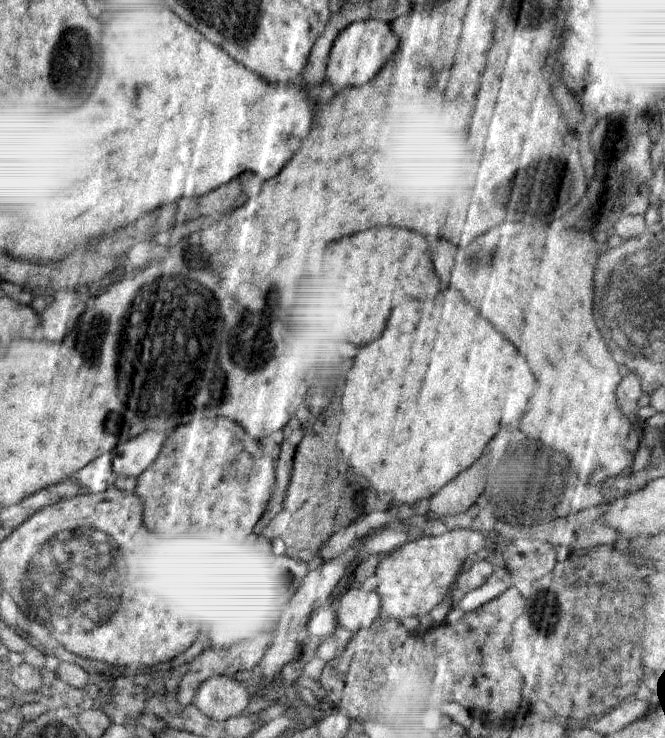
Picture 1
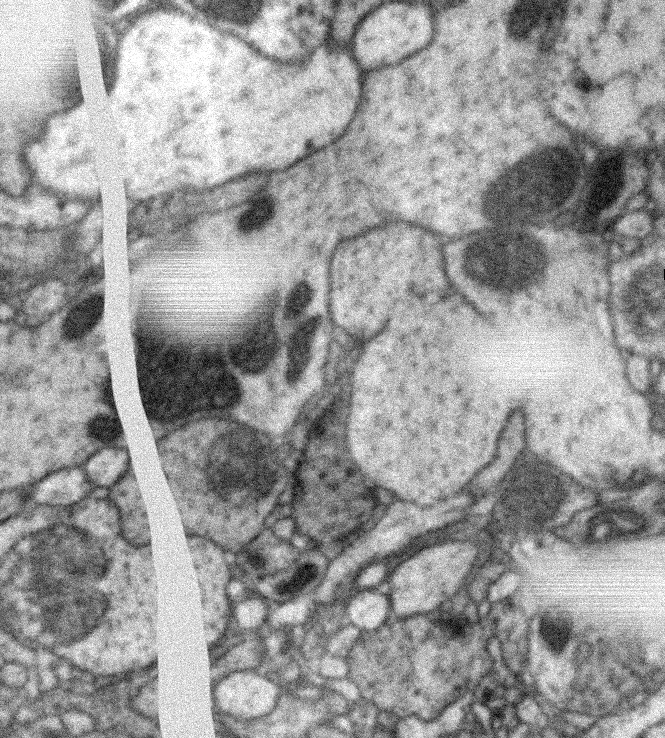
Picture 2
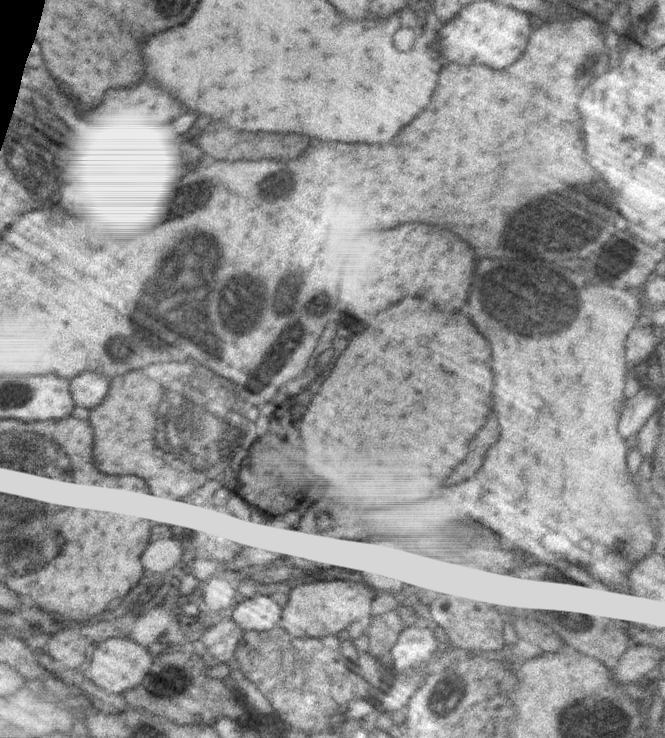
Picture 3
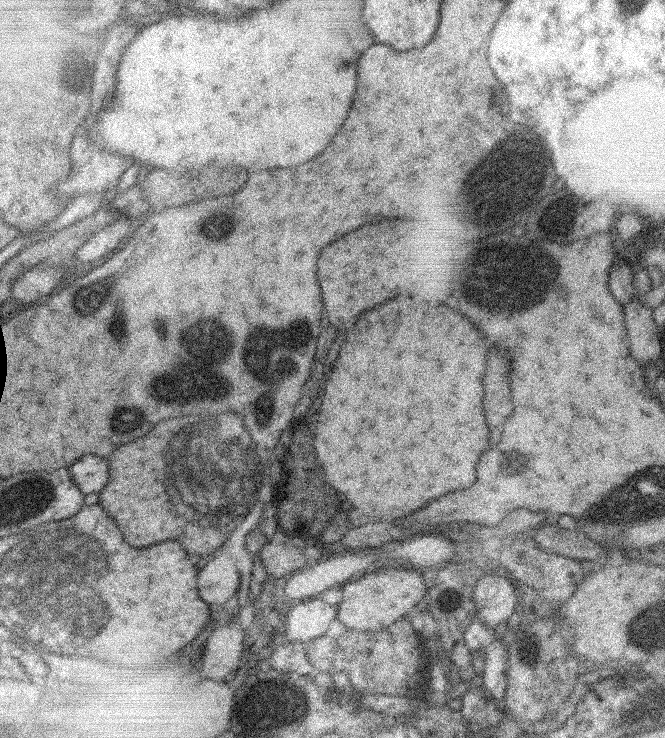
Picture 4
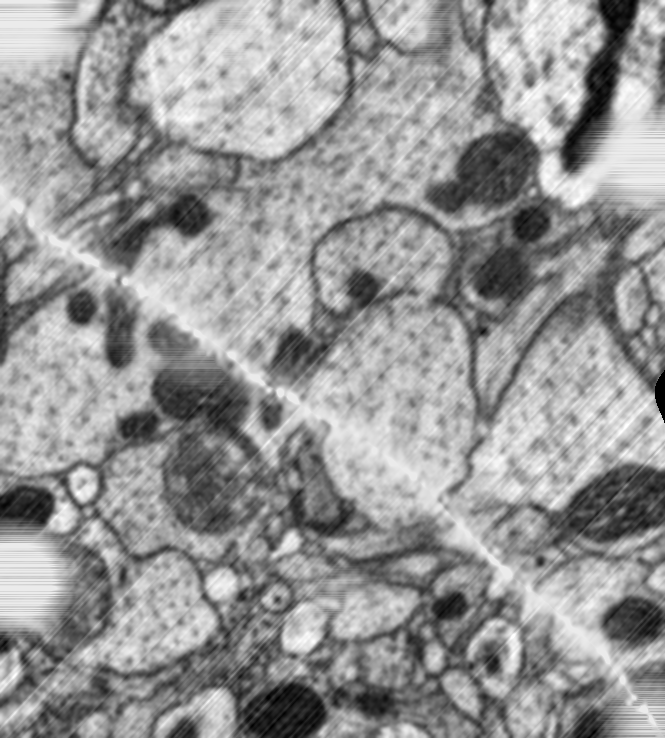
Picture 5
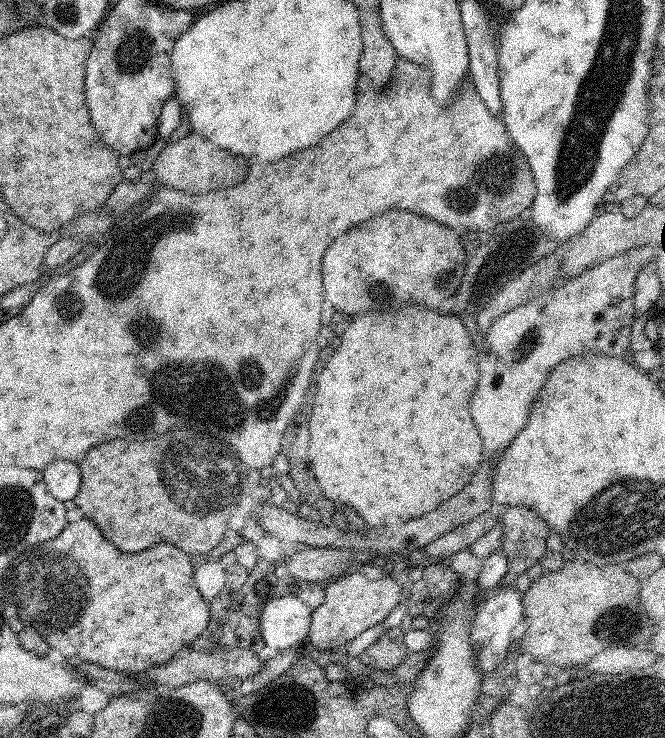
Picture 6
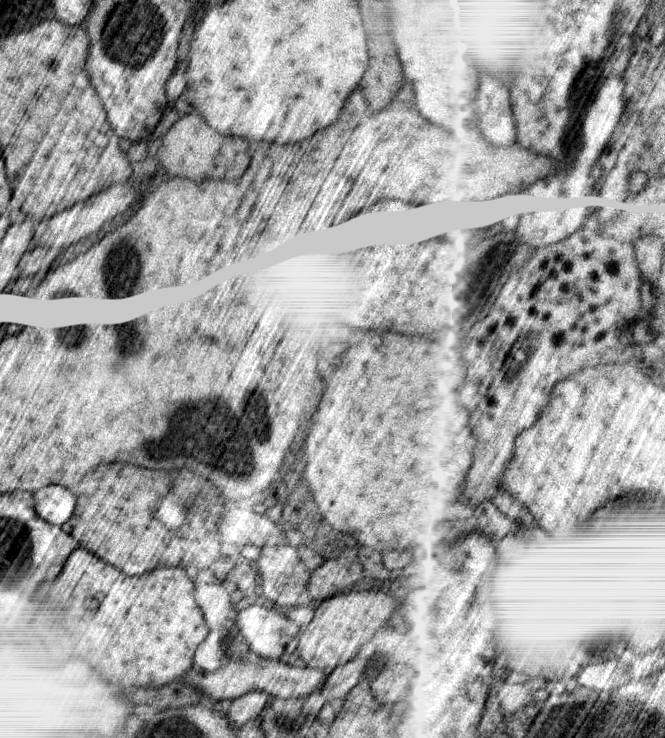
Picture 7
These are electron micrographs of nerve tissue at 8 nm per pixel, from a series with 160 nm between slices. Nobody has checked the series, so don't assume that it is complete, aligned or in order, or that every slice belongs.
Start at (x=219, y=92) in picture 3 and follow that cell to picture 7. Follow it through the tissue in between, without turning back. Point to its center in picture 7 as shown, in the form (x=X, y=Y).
(x=273, y=65)

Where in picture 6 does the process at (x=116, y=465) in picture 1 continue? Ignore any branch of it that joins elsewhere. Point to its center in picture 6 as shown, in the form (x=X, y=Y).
(x=64, y=478)

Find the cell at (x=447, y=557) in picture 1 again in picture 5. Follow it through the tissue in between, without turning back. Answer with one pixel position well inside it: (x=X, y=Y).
(x=371, y=611)

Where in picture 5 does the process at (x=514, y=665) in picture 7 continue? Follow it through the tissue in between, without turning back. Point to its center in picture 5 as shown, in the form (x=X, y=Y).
(x=588, y=608)

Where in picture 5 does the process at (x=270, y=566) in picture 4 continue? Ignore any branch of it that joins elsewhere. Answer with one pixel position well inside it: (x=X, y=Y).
(x=313, y=567)

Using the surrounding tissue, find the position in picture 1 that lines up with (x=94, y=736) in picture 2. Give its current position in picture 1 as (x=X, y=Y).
(x=113, y=733)

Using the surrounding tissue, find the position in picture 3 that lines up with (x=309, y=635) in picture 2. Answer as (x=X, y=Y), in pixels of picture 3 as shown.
(x=207, y=622)

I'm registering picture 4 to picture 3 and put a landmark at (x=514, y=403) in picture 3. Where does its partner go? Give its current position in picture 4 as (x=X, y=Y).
(x=519, y=371)

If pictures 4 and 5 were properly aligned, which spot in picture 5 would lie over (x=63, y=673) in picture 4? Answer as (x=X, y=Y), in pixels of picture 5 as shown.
(x=71, y=680)

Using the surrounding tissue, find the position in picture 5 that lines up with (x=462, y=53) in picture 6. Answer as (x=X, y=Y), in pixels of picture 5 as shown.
(x=454, y=46)

